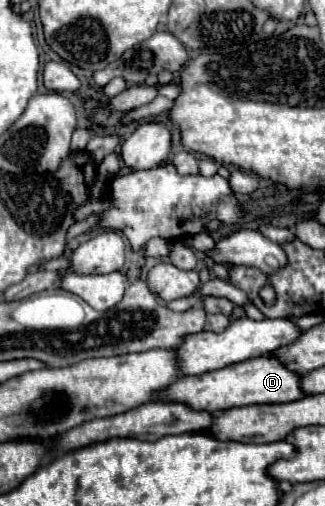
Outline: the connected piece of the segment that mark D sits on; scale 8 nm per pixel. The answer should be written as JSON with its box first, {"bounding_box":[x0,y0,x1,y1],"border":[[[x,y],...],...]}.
{"bounding_box":[165,357,307,409],"border":[[[257,357],[237,365],[229,365],[225,369],[209,371],[203,375],[185,375],[165,397],[181,397],[181,401],[193,401],[197,409],[231,409],[241,405],[255,405],[255,403],[285,403],[297,401],[307,397],[301,389],[301,375],[291,371],[283,361],[275,357]]]}

